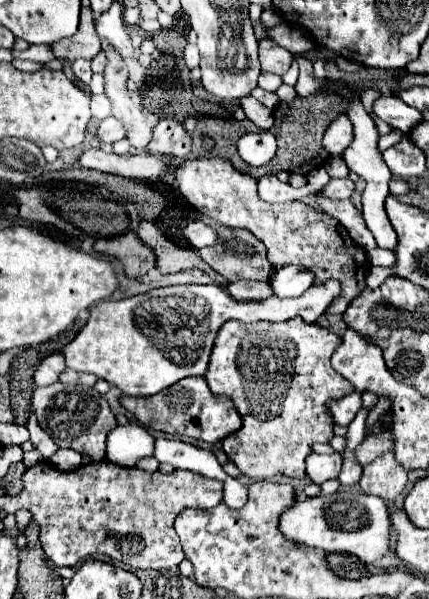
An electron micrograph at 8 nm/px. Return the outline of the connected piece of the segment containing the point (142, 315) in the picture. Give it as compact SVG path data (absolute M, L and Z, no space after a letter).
M337 281L311 287L303 297L269 297L265 301L235 301L215 283L159 287L121 301L101 301L93 305L87 325L61 353L65 355L69 369L93 373L99 379L117 385L125 395L147 397L185 377L205 375L213 339L225 321L237 319L255 323L301 317L305 323L315 323L337 295Z

